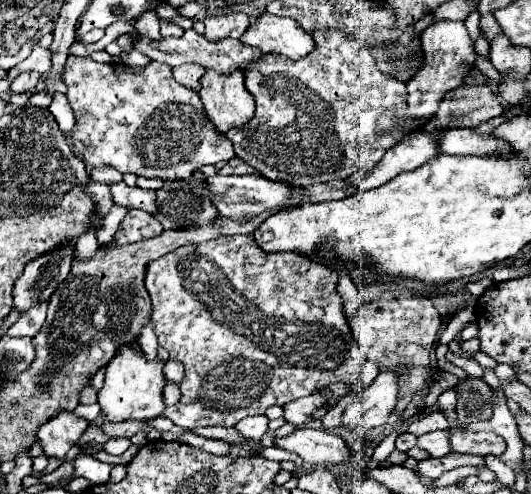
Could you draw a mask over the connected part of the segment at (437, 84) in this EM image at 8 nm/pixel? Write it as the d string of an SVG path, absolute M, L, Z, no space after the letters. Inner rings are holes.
M440 20L432 22L424 32L422 32L422 50L424 50L424 64L416 72L416 76L406 84L406 104L408 104L408 118L414 120L430 120L442 96L454 88L458 88L464 78L470 74L476 62L476 52L474 52L474 40L470 38L464 22L450 22L450 20Z

